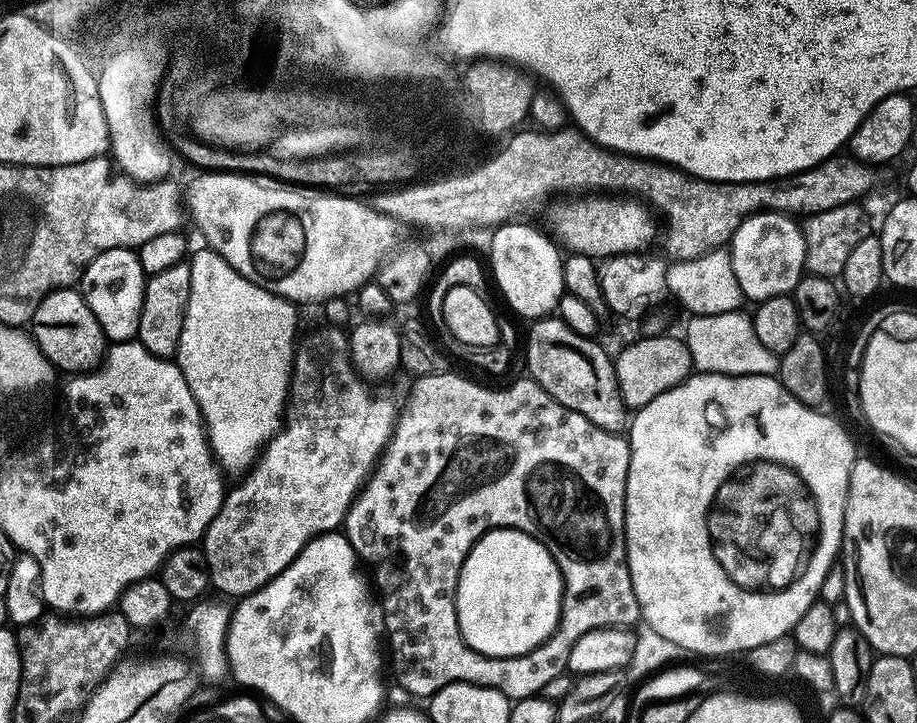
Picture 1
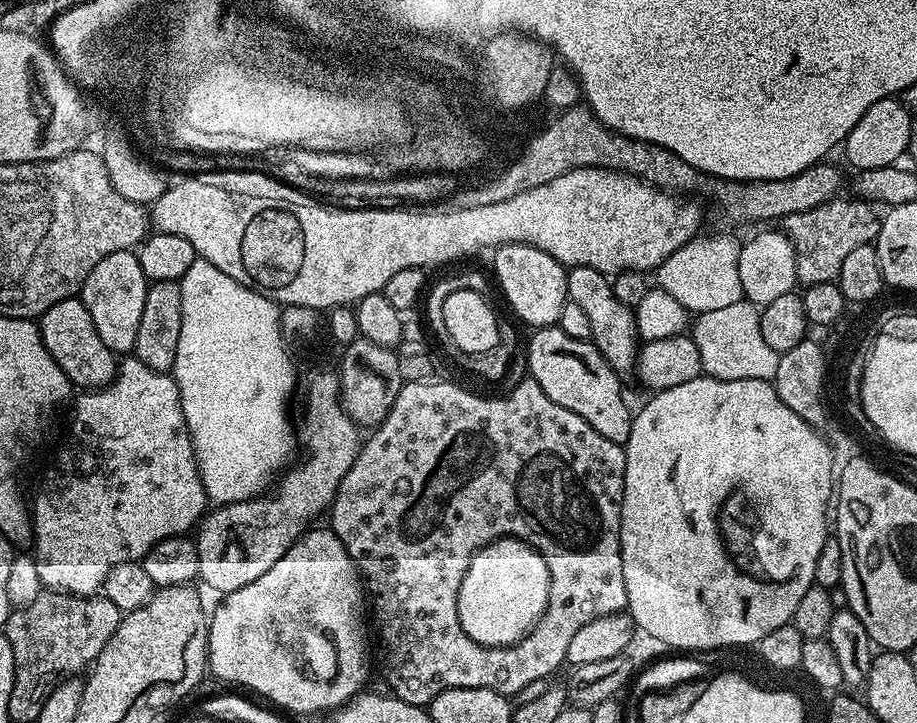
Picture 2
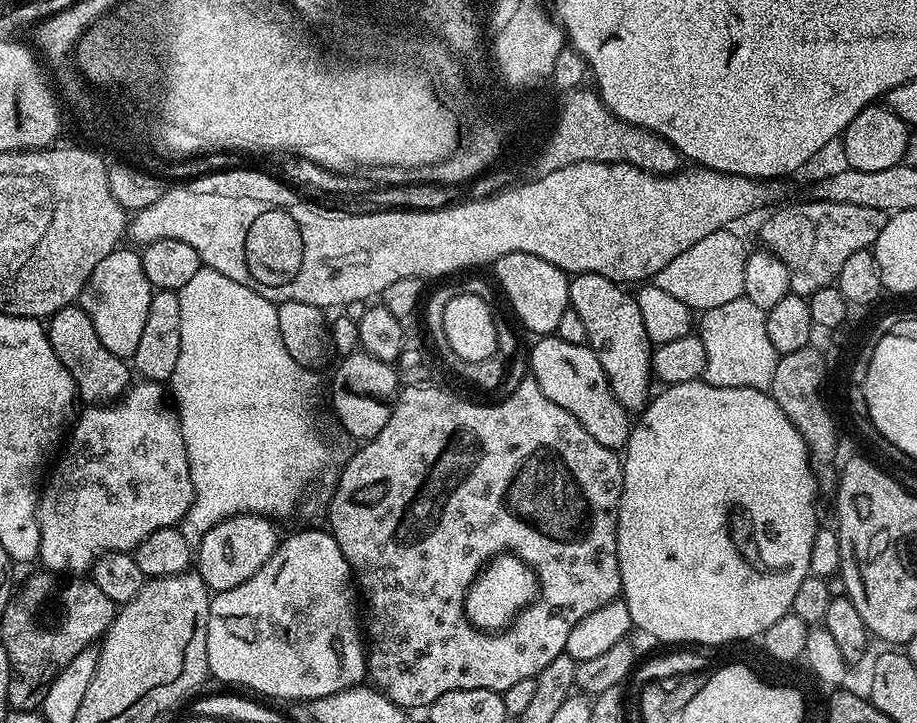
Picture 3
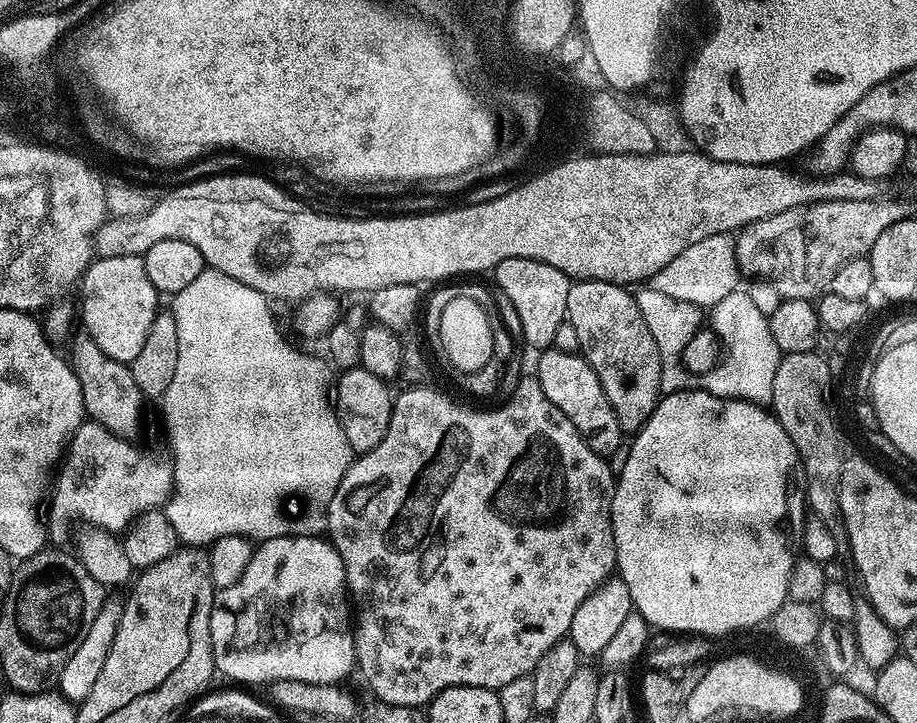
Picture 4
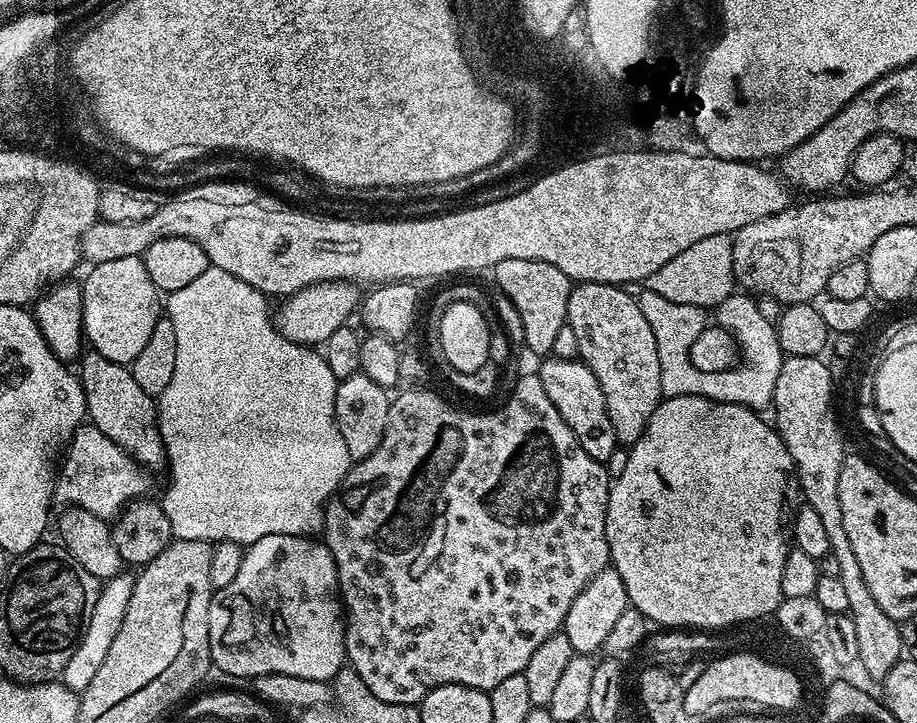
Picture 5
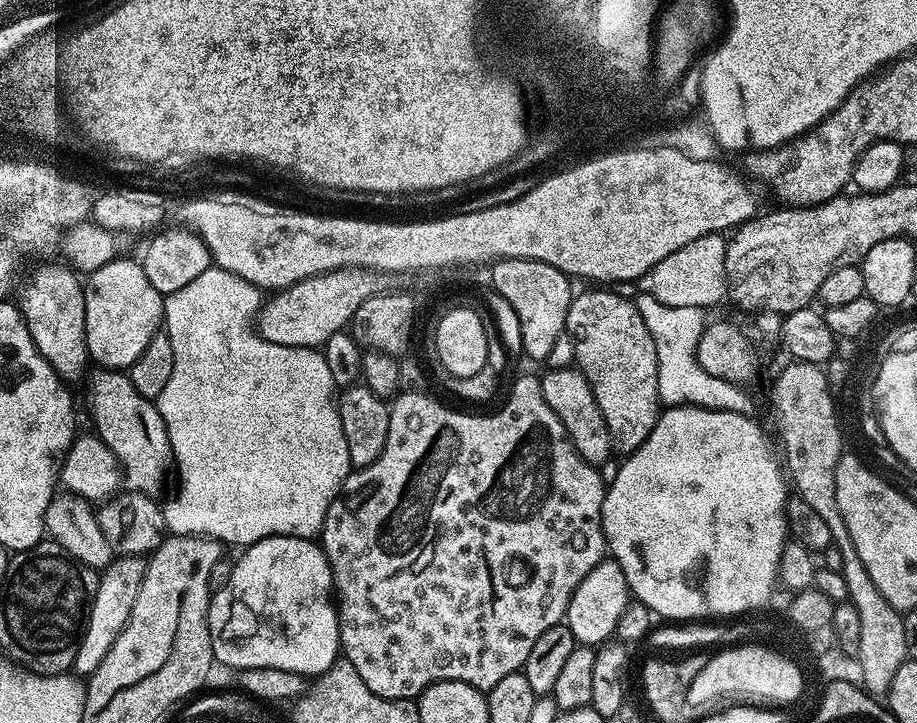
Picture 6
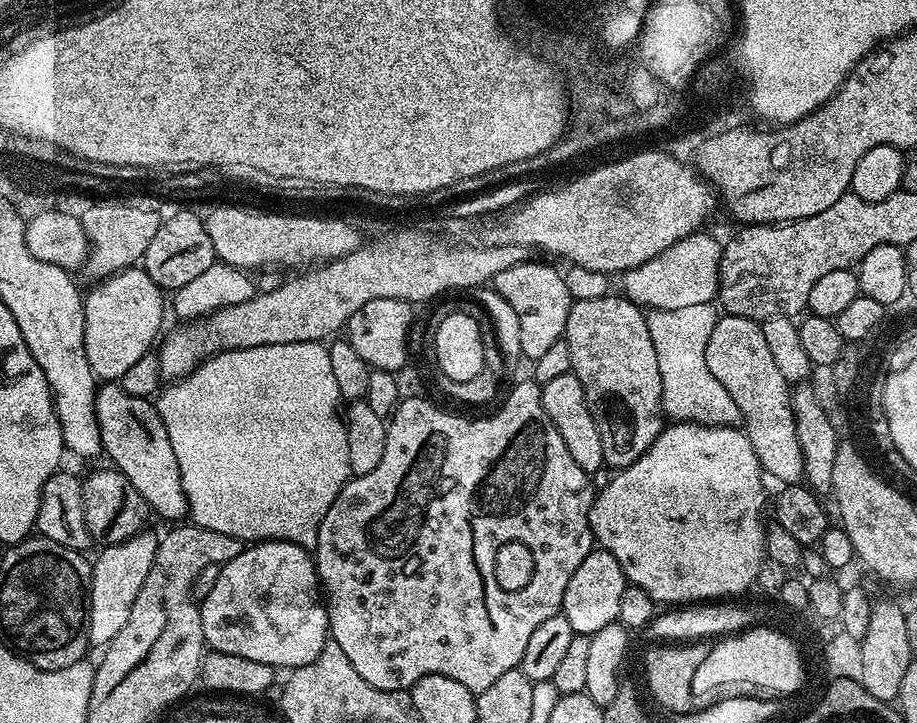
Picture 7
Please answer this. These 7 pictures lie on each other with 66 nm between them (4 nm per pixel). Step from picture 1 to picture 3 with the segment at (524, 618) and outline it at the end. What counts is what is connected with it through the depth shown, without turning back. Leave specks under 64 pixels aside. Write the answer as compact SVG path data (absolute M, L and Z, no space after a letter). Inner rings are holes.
M502 548L480 562L474 590L468 600L468 628L484 638L498 638L512 632L518 620L544 600L542 566L522 556L522 548Z

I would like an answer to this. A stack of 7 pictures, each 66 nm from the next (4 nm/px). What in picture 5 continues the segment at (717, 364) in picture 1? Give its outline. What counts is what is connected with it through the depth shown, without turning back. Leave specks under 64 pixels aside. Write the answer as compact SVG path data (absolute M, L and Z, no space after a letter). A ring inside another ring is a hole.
M748 294L727 296L715 309L715 323L725 328L736 340L739 359L744 360L744 372L729 370L726 372L684 372L684 384L680 384L680 372L672 376L668 372L668 384L662 384L662 390L668 388L670 396L701 396L715 400L717 404L743 404L745 408L766 410L772 408L774 386L778 382L778 370L782 370L786 359L776 337L775 323L764 317L764 312Z

